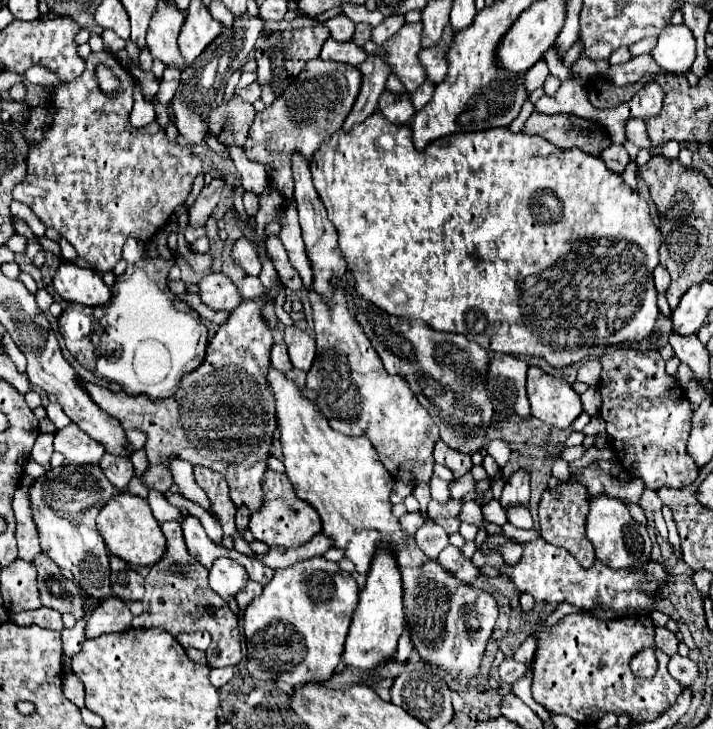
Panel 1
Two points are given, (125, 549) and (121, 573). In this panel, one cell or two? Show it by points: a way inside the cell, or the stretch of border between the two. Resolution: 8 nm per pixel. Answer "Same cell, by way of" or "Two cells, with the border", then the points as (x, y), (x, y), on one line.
Two cells, with the border (110, 554), (119, 557), (120, 559), (122, 559), (122, 561), (125, 561), (127, 564), (130, 564), (132, 567), (135, 568)

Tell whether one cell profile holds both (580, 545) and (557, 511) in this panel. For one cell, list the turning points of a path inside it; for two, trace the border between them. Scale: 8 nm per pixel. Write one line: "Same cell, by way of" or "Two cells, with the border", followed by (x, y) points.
Same cell, by way of (565, 533)

